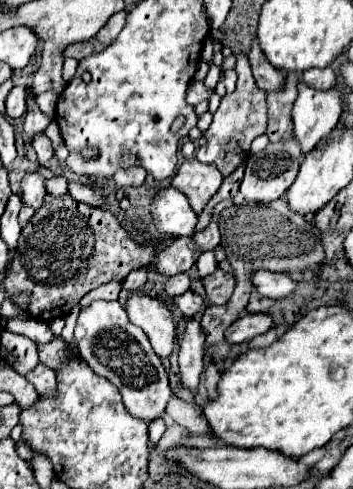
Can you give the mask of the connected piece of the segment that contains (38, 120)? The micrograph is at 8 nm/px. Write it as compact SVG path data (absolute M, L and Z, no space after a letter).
M34 95L28 97L28 111L26 111L26 117L24 117L24 133L28 135L28 139L32 139L32 137L38 135L38 133L44 133L46 127L52 123L52 119L54 119L54 117L44 115L44 113L38 109L38 105L36 105L36 101L34 101Z

